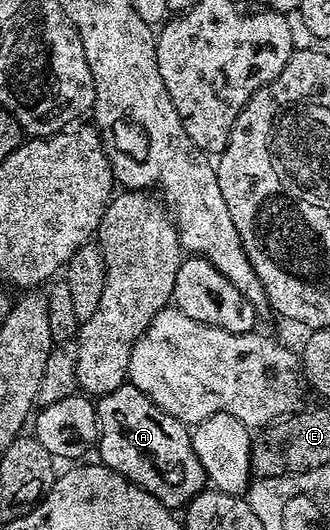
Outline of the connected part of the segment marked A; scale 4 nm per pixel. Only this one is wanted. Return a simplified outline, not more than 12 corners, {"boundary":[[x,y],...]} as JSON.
{"boundary":[[130,382],[95,400],[99,462],[162,505],[206,480],[189,424]]}

